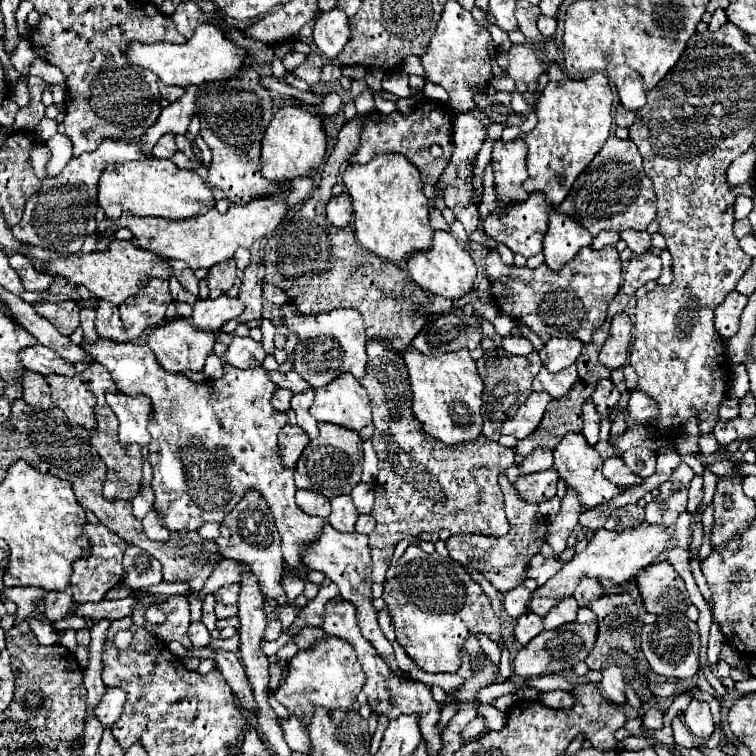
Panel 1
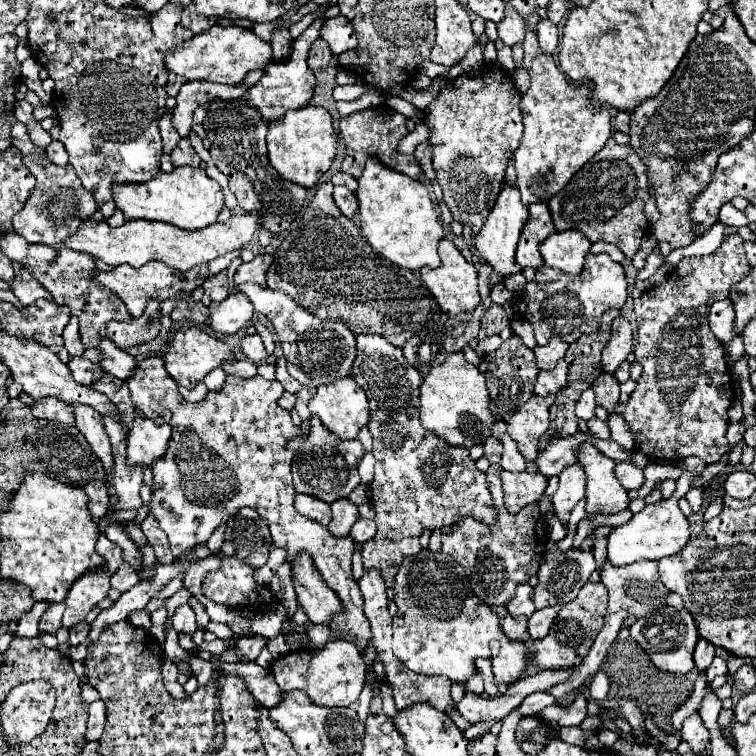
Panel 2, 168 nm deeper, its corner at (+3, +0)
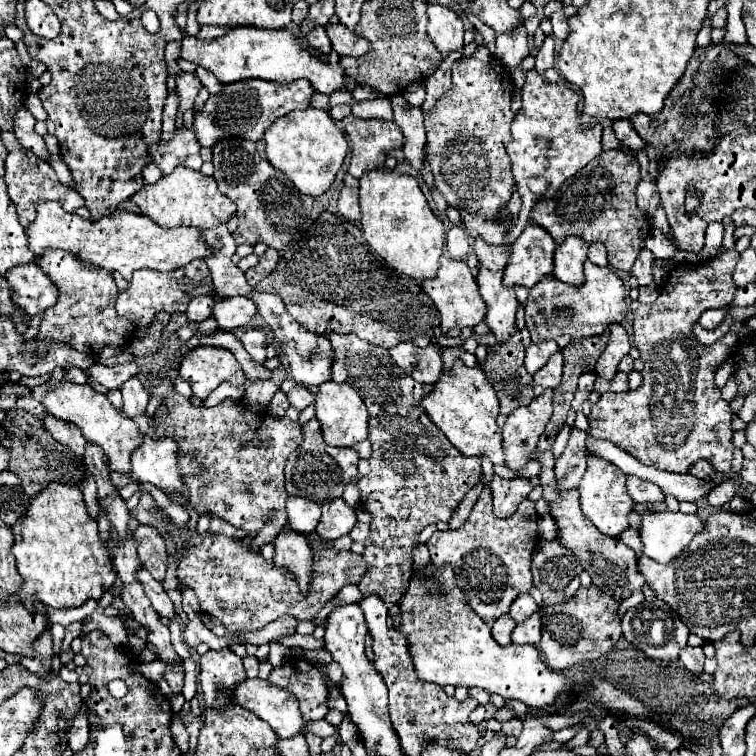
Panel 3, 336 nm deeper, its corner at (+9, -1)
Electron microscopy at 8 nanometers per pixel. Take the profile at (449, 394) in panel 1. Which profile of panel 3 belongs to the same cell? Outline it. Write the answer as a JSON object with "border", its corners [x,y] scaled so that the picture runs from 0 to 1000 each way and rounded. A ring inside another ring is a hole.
{"border":[[[604,478],[599,483],[599,493],[583,496],[573,520],[560,528],[557,538],[615,604],[647,604],[652,615],[668,615],[663,567],[657,565],[660,528],[644,496],[634,485],[620,488]]]}

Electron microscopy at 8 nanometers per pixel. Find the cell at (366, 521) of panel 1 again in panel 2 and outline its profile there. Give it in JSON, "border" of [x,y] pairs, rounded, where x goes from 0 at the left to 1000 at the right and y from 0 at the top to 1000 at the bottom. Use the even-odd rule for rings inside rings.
{"border":[[[475,685],[470,690],[470,696],[464,698],[464,712],[472,717],[472,720],[480,720],[485,714],[491,714],[496,709],[496,690],[493,688],[485,688],[485,685]]]}

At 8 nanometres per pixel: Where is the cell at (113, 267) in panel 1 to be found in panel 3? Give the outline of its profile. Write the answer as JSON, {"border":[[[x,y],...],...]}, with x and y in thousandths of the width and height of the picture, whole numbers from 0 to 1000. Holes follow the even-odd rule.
{"border":[[[255,345],[247,353],[231,356],[224,361],[187,356],[187,358],[176,361],[176,369],[171,374],[171,385],[165,385],[155,393],[155,414],[179,430],[197,433],[197,430],[202,430],[208,414],[213,414],[213,411],[221,411],[221,414],[247,411],[250,398],[255,393],[271,390],[271,388],[284,390],[282,374],[279,374],[279,361],[276,361],[271,345]]]}

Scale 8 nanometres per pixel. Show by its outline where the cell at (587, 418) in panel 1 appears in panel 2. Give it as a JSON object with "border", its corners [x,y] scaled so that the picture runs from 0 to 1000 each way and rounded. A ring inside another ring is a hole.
{"border":[[[782,513],[769,521],[769,526],[763,532],[761,548],[763,548],[763,553],[769,553],[774,558],[779,558],[782,553],[787,553],[787,521],[784,521]]]}

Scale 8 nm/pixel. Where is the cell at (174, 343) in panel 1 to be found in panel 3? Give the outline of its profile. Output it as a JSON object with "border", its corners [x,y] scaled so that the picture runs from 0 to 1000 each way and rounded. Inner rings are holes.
{"border":[[[290,459],[255,462],[239,478],[237,496],[253,509],[255,522],[263,528],[274,528],[276,520],[295,504],[303,504],[308,509],[321,509],[327,504],[311,470]]]}

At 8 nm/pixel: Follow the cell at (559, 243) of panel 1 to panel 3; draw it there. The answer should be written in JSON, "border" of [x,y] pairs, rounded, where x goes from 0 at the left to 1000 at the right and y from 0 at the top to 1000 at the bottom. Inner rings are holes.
{"border":[[[750,313],[747,321],[737,324],[731,366],[758,380],[771,377],[774,374],[771,348],[776,345],[776,327],[779,321],[769,319],[769,313]]]}

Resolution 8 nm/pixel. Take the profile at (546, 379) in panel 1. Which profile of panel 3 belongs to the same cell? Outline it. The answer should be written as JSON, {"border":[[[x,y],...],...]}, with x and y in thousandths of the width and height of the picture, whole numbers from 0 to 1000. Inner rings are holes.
{"border":[[[737,464],[731,467],[731,472],[726,472],[726,480],[705,496],[708,522],[716,522],[721,515],[734,515],[742,504],[742,488],[745,488],[745,470],[742,464]]]}

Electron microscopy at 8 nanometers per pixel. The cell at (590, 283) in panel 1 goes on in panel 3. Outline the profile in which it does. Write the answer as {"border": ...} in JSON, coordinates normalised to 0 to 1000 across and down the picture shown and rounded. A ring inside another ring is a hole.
{"border":[[[782,345],[774,348],[774,366],[769,380],[747,377],[734,366],[721,366],[700,385],[694,425],[705,454],[731,448],[739,462],[745,462],[758,448],[795,443],[808,427],[824,427],[829,411],[824,372],[806,353],[790,353]]]}

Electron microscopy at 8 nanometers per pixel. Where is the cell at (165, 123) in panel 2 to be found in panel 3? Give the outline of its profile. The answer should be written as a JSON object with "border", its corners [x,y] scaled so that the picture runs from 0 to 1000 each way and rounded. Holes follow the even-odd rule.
{"border":[[[224,120],[221,134],[218,134],[218,144],[216,144],[216,171],[213,171],[213,184],[224,187],[229,181],[231,171],[231,152],[234,152],[234,142],[237,142],[237,128],[234,120]]]}

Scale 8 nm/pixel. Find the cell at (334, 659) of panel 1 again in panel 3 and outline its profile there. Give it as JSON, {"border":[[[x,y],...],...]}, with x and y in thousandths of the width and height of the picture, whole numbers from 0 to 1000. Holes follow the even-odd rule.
{"border":[[[396,872],[361,885],[356,893],[356,903],[372,911],[382,911],[396,925],[398,948],[403,948],[403,954],[427,951],[430,943],[435,940],[433,935],[435,911],[430,903],[430,888],[435,890],[435,896],[440,896],[440,901],[451,901],[454,896],[451,882],[446,877],[411,880]]]}

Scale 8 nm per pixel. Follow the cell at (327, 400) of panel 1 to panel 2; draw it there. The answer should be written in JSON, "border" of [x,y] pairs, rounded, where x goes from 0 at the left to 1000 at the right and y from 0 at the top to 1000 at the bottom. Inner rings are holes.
{"border":[[[467,500],[422,511],[419,521],[409,532],[409,542],[451,582],[472,579],[472,571],[488,558],[485,524]]]}

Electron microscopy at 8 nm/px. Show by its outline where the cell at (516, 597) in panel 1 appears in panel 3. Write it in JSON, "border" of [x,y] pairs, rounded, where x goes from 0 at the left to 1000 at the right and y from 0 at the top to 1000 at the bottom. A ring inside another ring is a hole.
{"border":[[[687,787],[681,795],[679,795],[679,800],[676,800],[676,806],[673,806],[673,813],[684,821],[684,824],[692,824],[697,816],[702,816],[705,811],[710,811],[713,808],[713,800],[705,795],[705,790],[702,787]]]}

